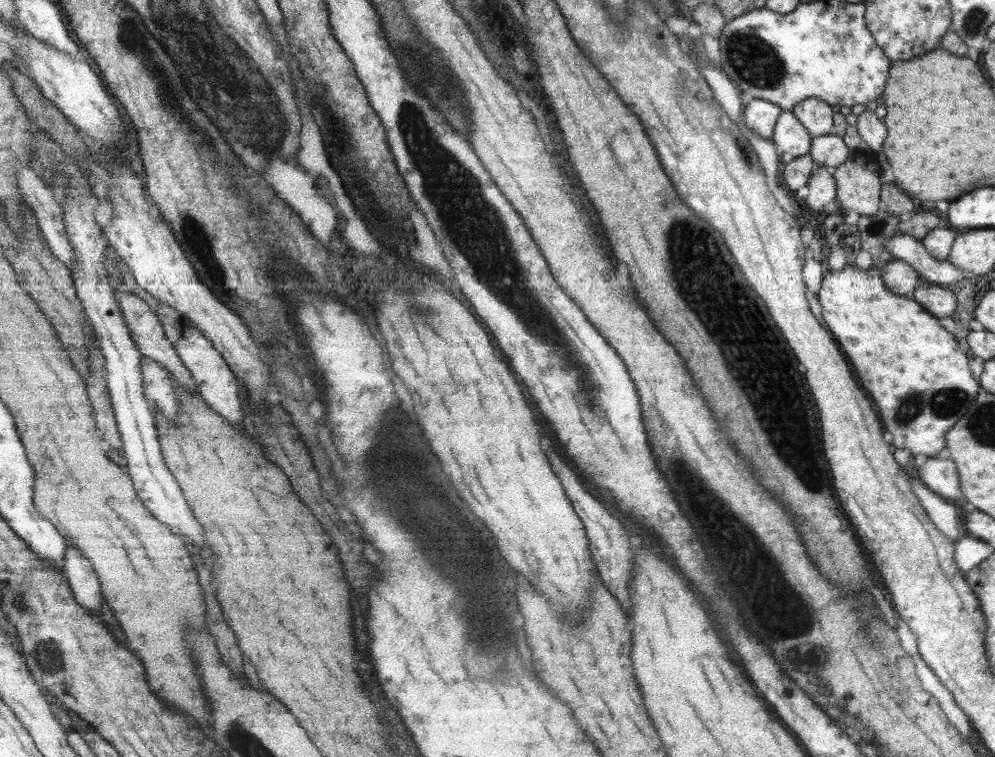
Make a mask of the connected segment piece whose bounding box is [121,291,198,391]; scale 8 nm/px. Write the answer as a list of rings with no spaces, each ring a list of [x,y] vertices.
[[[131,291],[122,295],[121,302],[126,323],[132,330],[132,337],[138,345],[139,351],[141,351],[145,357],[157,361],[161,363],[163,367],[166,367],[176,382],[182,385],[182,388],[198,391],[198,386],[194,381],[192,372],[183,364],[182,358],[179,356],[177,350],[175,350],[175,346],[173,346],[172,342],[166,337],[166,330],[157,312],[150,307],[148,302],[144,302],[141,298],[131,293]]]

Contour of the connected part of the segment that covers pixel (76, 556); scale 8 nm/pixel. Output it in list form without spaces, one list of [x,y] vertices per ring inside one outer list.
[[[68,542],[65,553],[65,574],[79,605],[99,617],[106,600],[99,576],[89,558],[77,550],[72,542]]]

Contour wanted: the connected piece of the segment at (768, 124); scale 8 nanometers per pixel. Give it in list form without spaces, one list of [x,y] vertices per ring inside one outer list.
[[[753,99],[743,107],[744,125],[760,138],[770,139],[774,134],[774,124],[781,115],[781,108],[770,101]]]

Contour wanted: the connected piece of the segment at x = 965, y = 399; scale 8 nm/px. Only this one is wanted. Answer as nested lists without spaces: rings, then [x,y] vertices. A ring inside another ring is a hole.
[[[849,264],[835,272],[827,270],[821,279],[817,298],[823,322],[831,328],[835,340],[839,340],[839,348],[847,352],[847,360],[851,360],[859,384],[871,392],[871,400],[875,400],[879,416],[883,416],[883,424],[887,424],[887,432],[893,436],[891,444],[895,444],[895,448],[907,448],[911,456],[936,456],[946,446],[945,434],[950,430],[949,426],[965,414],[979,390],[955,338],[917,302],[891,294],[883,284],[881,270],[875,265],[867,270]]]

